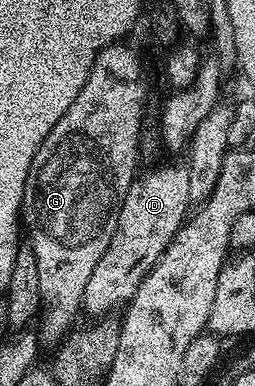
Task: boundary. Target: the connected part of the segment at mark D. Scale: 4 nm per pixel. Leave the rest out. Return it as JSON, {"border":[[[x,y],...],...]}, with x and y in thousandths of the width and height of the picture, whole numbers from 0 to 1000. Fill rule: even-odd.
{"border":[[[725,422],[635,425],[565,446],[529,453],[510,474],[502,503],[471,534],[471,565],[439,627],[424,627],[424,648],[408,648],[392,679],[376,679],[345,741],[329,741],[322,798],[353,824],[427,819],[494,798],[549,731],[612,689],[749,547],[737,503],[745,440]]]}

